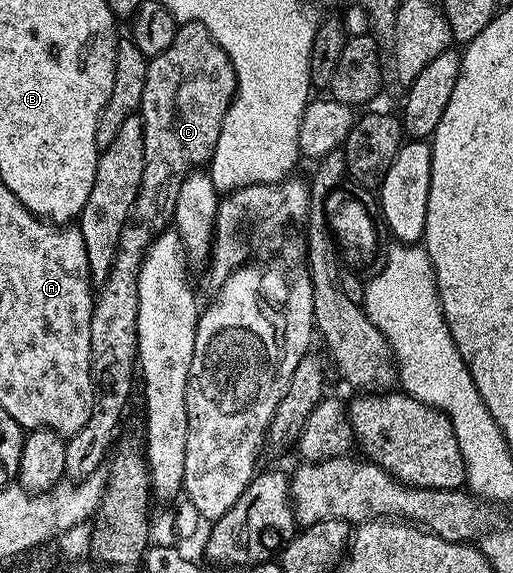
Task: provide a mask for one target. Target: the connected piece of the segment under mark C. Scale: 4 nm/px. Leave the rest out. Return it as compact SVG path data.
M180 23L176 28L176 36L174 41L170 45L170 49L166 49L162 53L151 56L148 61L148 72L146 73L146 89L142 89L142 101L140 102L139 116L140 120L144 123L144 148L146 149L146 157L144 158L144 168L142 169L142 185L138 189L138 197L136 198L136 204L132 210L132 217L127 227L122 229L122 237L118 241L118 253L114 257L114 265L110 269L110 273L104 282L99 286L99 289L95 292L94 302L92 304L92 320L90 321L90 357L92 358L92 383L96 387L96 402L92 409L92 416L90 421L86 421L86 425L82 425L82 429L78 433L67 436L64 448L66 449L66 465L64 474L69 480L79 481L85 479L88 475L97 474L99 467L105 462L104 450L107 449L108 445L112 441L112 430L120 423L120 410L124 407L124 395L123 391L127 389L132 383L132 375L134 379L134 364L137 362L136 358L136 322L138 321L138 273L140 272L140 266L144 260L144 253L148 250L148 246L151 245L153 239L160 234L161 231L165 230L172 223L172 214L174 213L174 205L176 204L176 198L178 197L178 189L182 185L184 176L189 171L193 170L194 165L204 165L209 162L214 153L214 145L218 145L218 133L222 129L222 121L226 117L228 107L232 103L232 98L236 96L236 74L230 61L228 60L228 54L220 48L215 41L212 40L212 36L208 34L208 30L205 29L200 23Z

